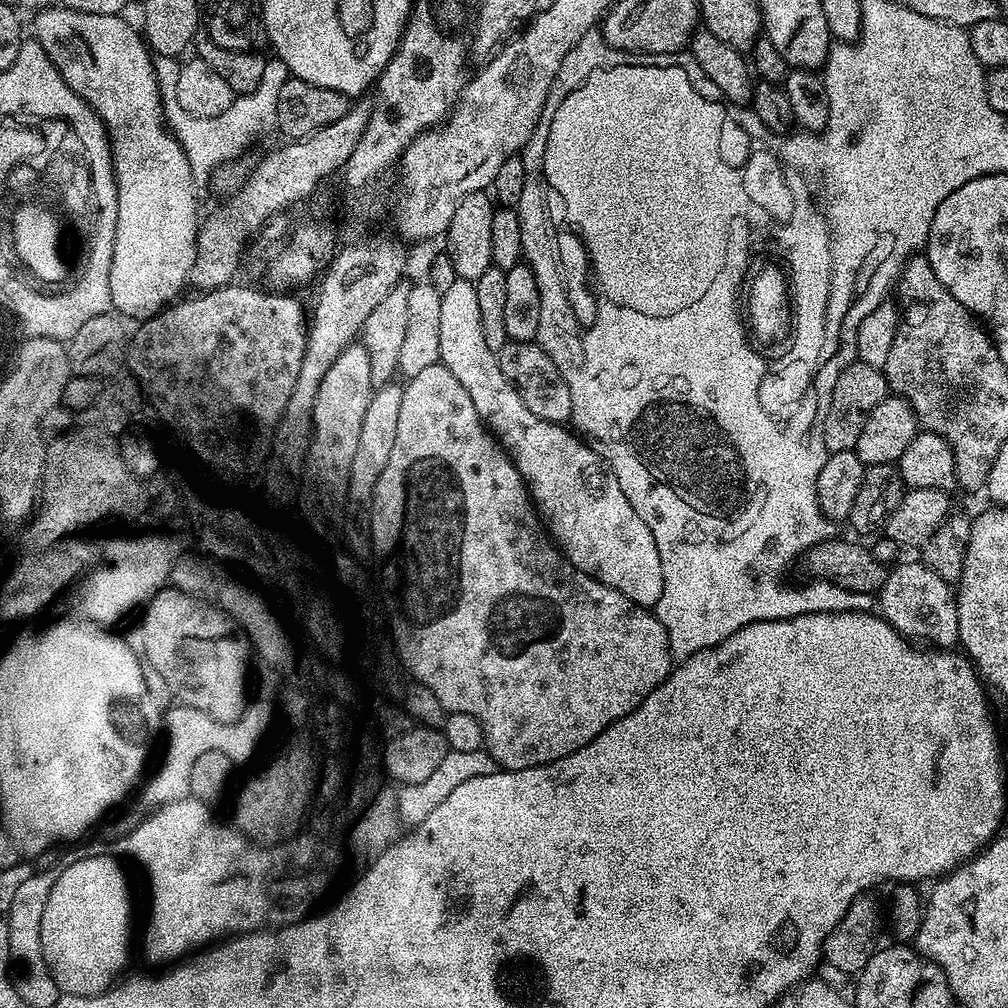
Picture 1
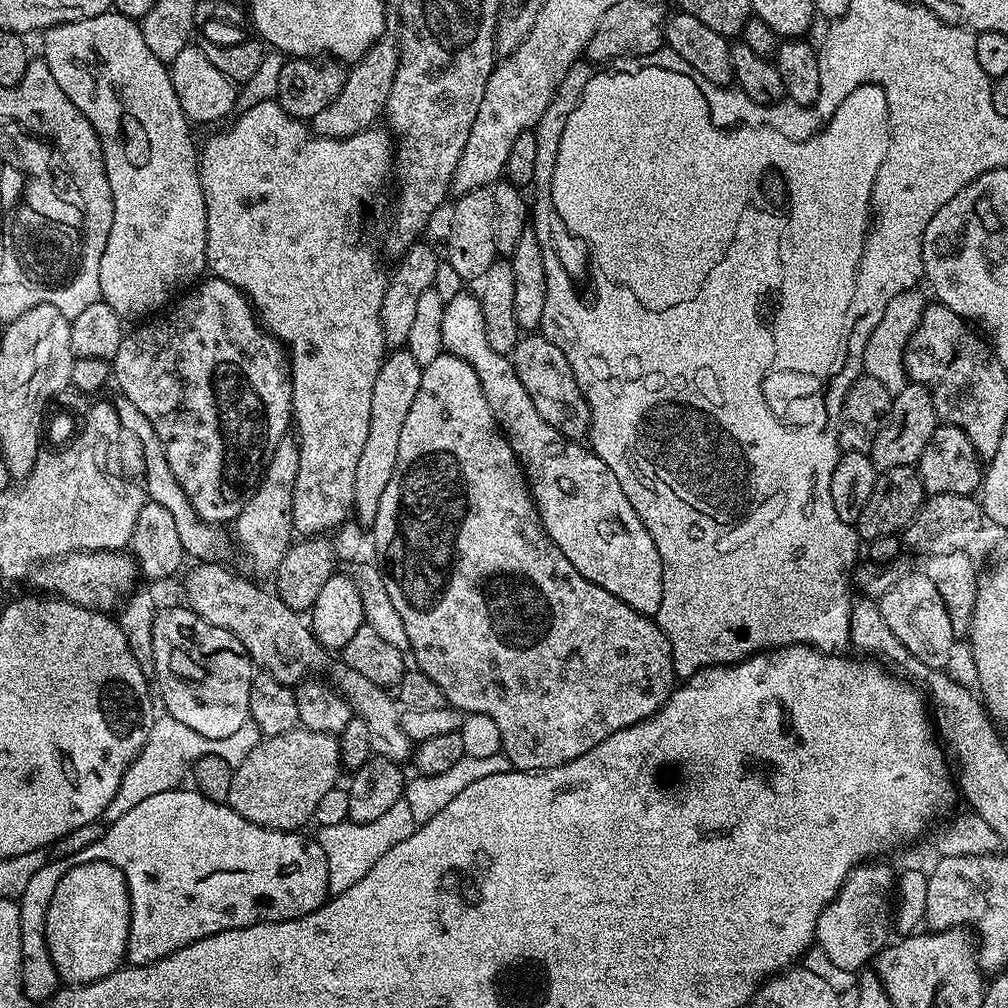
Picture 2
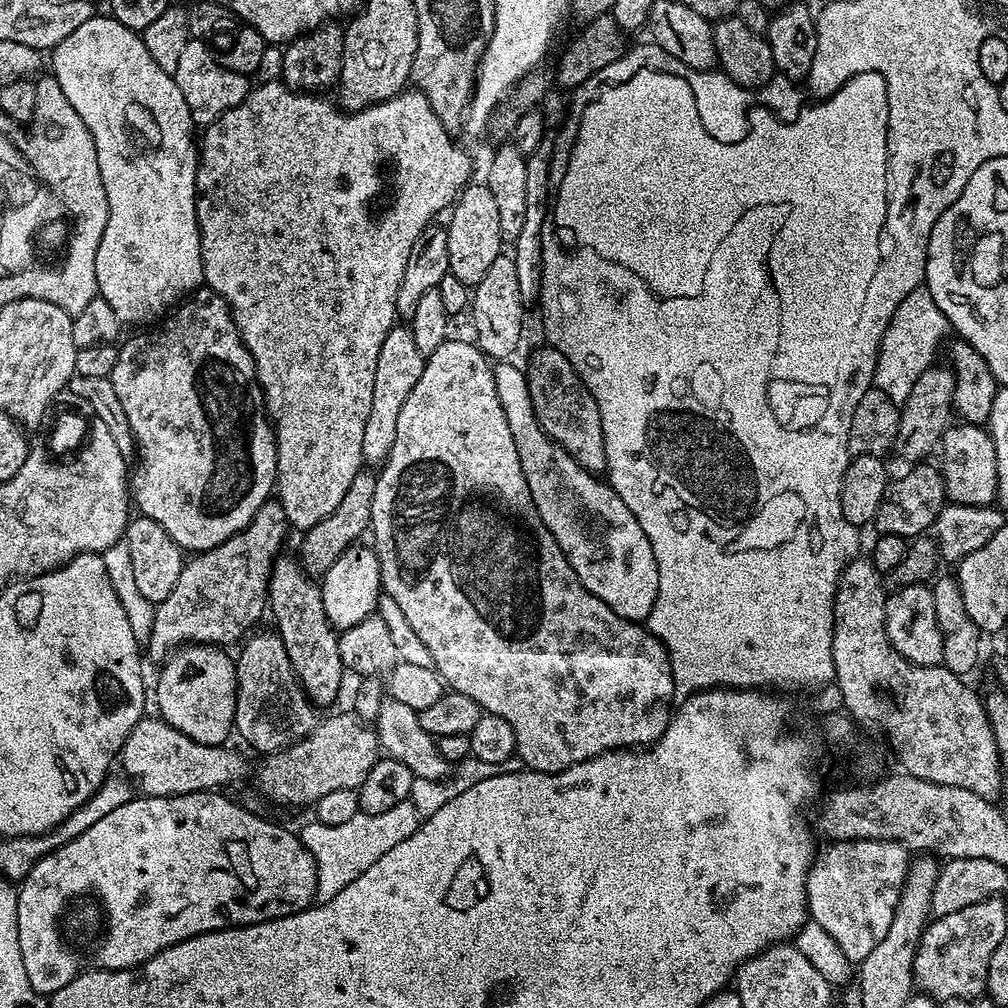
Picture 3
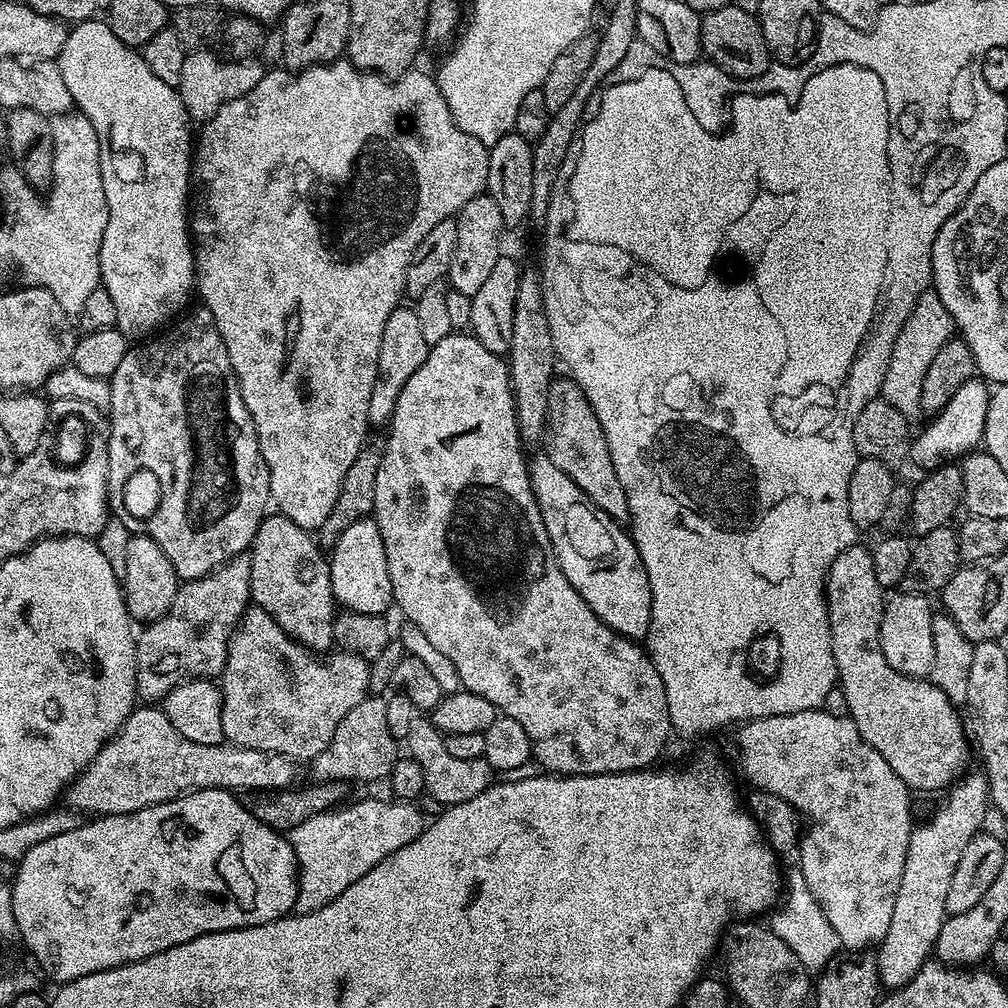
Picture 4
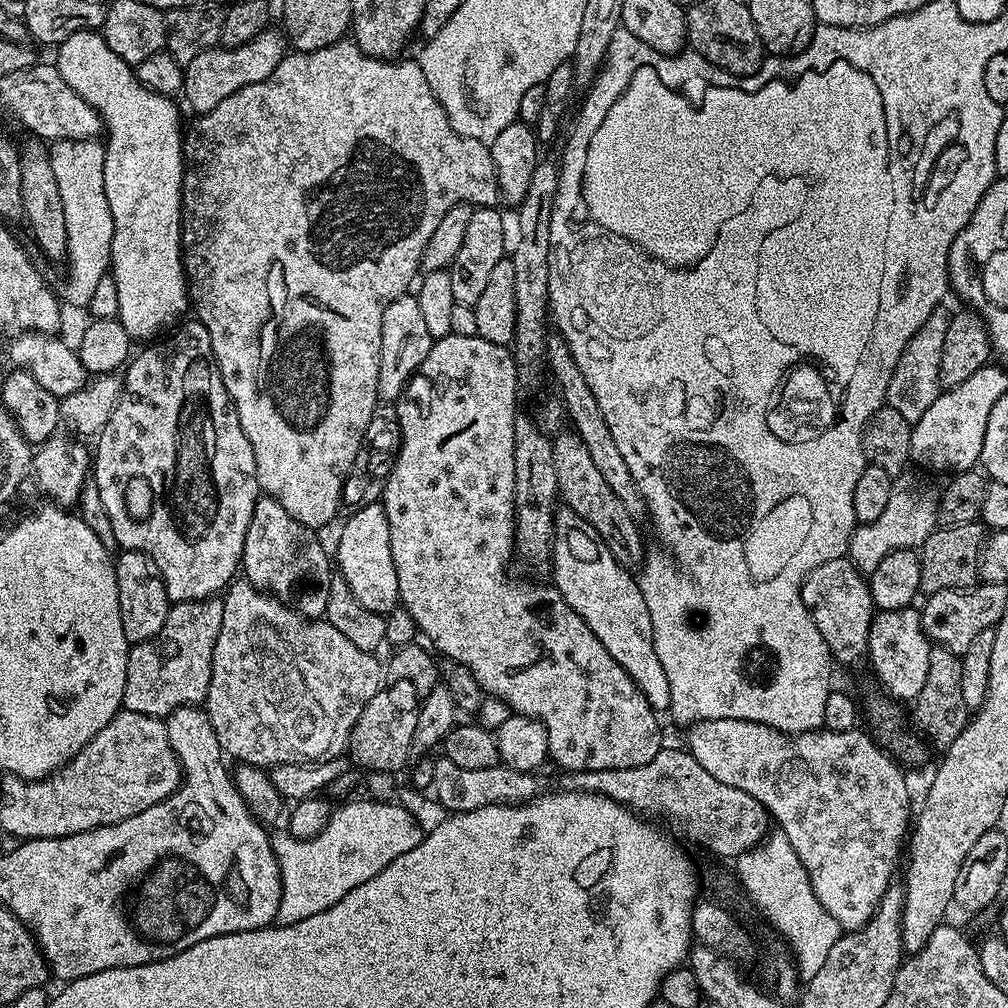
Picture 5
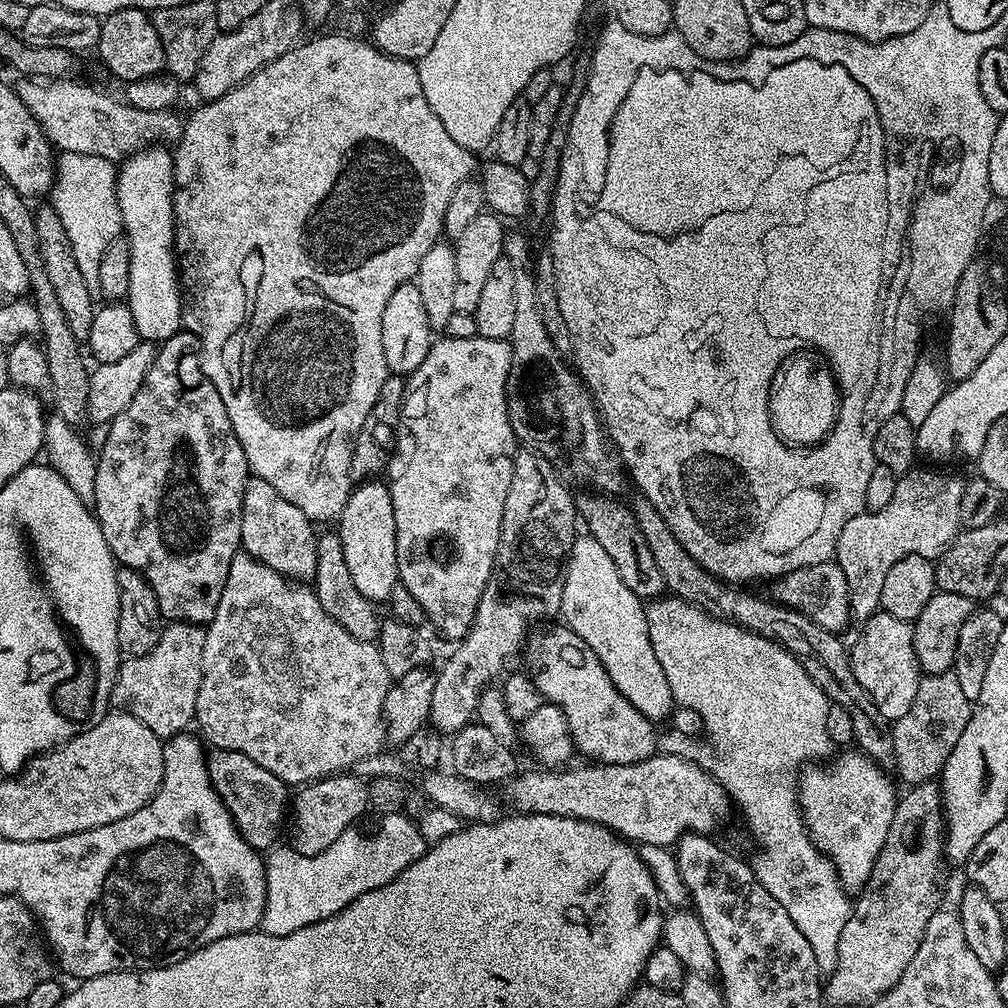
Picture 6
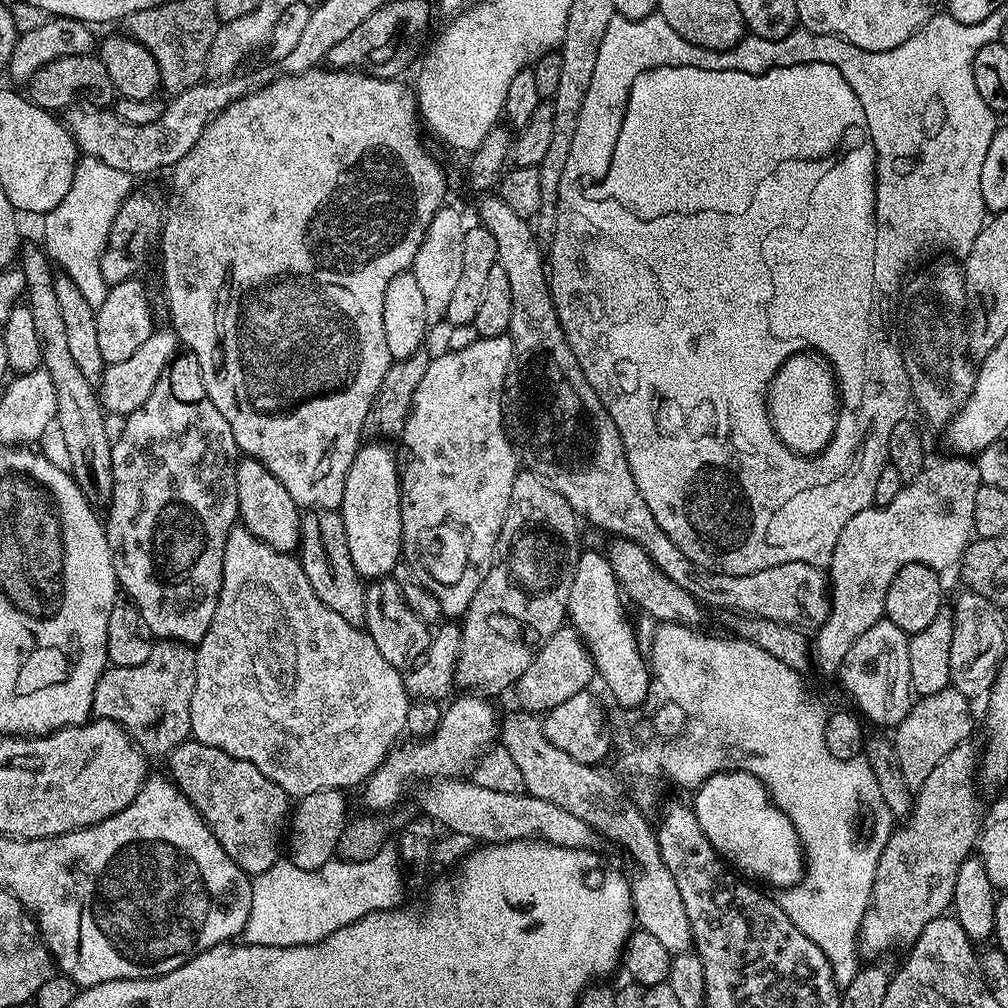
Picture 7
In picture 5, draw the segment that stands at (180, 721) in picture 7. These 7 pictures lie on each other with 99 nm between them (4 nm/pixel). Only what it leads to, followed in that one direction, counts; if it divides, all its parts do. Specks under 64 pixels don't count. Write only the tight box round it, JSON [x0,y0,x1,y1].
[124,598,224,718]

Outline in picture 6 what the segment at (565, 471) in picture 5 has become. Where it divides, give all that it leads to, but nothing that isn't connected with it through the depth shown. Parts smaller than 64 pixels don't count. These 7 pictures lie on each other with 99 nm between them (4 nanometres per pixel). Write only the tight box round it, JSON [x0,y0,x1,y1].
[575,494,665,598]

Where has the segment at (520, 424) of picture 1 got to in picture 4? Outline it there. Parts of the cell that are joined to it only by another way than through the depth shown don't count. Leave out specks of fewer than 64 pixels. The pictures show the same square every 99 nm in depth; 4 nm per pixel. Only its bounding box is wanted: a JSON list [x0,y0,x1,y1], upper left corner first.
[528,454,652,641]

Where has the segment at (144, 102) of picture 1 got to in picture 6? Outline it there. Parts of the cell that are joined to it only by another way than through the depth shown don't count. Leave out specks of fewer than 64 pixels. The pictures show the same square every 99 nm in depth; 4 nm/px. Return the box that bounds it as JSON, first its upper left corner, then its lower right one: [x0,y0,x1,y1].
[116,146,182,342]

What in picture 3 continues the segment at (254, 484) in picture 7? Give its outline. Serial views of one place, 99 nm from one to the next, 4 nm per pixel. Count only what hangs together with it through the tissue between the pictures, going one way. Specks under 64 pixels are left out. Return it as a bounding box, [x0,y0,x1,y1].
[268,555,346,708]

